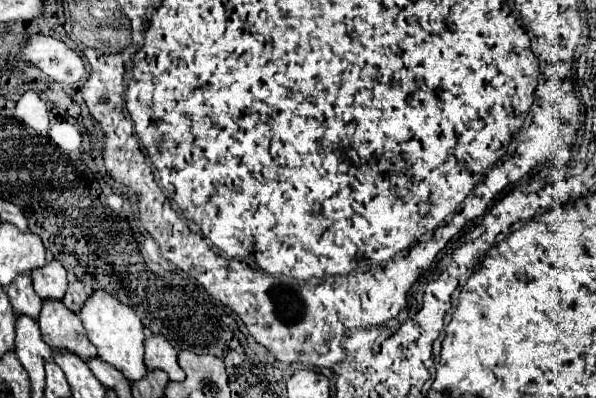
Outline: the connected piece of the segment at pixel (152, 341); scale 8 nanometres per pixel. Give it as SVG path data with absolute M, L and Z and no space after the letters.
M151 335L145 341L145 365L149 369L167 371L173 381L183 381L185 373L177 363L177 351L161 335Z

